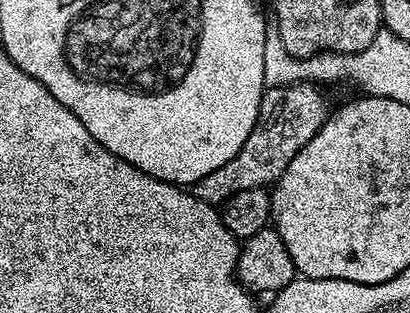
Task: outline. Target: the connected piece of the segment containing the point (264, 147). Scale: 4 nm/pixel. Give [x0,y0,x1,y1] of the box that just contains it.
[190,83,329,205]

